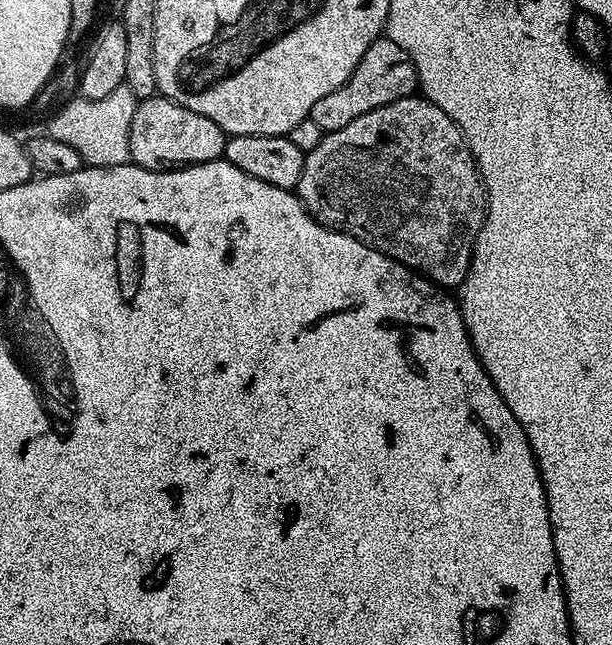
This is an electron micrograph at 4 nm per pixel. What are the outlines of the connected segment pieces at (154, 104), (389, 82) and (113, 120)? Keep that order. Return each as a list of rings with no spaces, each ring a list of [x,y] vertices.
[[[159,94],[141,99],[140,103],[144,105],[144,168],[160,170],[160,160],[166,160],[170,166],[187,166],[208,164],[223,157],[220,135],[224,131],[218,122],[210,122],[206,114],[194,114],[194,110],[186,110],[186,106]]]
[[[381,36],[371,43],[350,78],[338,90],[317,101],[309,117],[323,133],[333,132],[348,126],[355,118],[377,109],[378,106],[388,105],[390,102],[413,95],[418,87],[413,60],[396,42],[387,36]]]
[[[125,83],[118,86],[118,90],[113,90],[111,94],[106,94],[106,98],[86,98],[82,95],[77,95],[80,104],[75,104],[72,98],[65,99],[64,105],[57,110],[52,116],[52,121],[49,122],[46,128],[47,135],[51,136],[53,141],[60,136],[56,144],[60,145],[63,140],[68,140],[64,146],[69,153],[74,154],[76,149],[80,148],[75,155],[78,157],[82,152],[84,154],[79,159],[82,160],[85,156],[88,159],[84,164],[89,168],[105,168],[106,166],[122,166],[131,161],[130,152],[130,128],[131,123],[134,122],[135,110],[138,99],[134,91]]]

